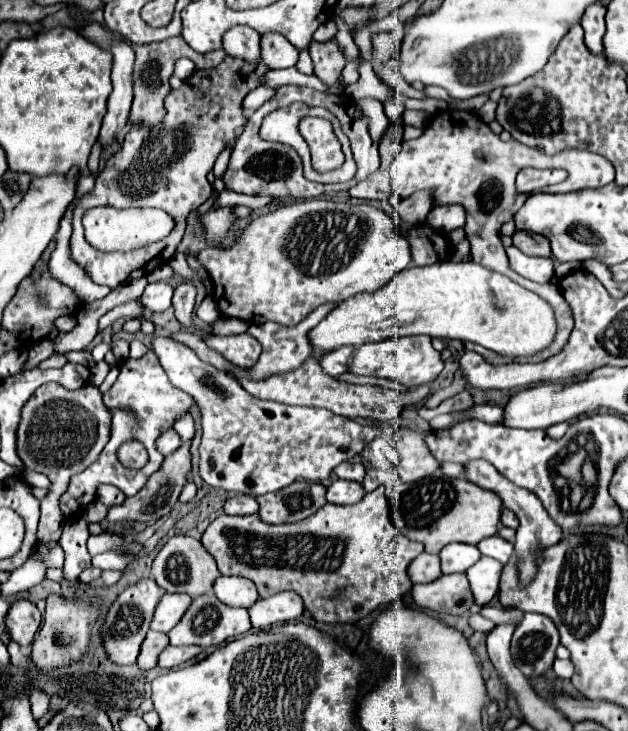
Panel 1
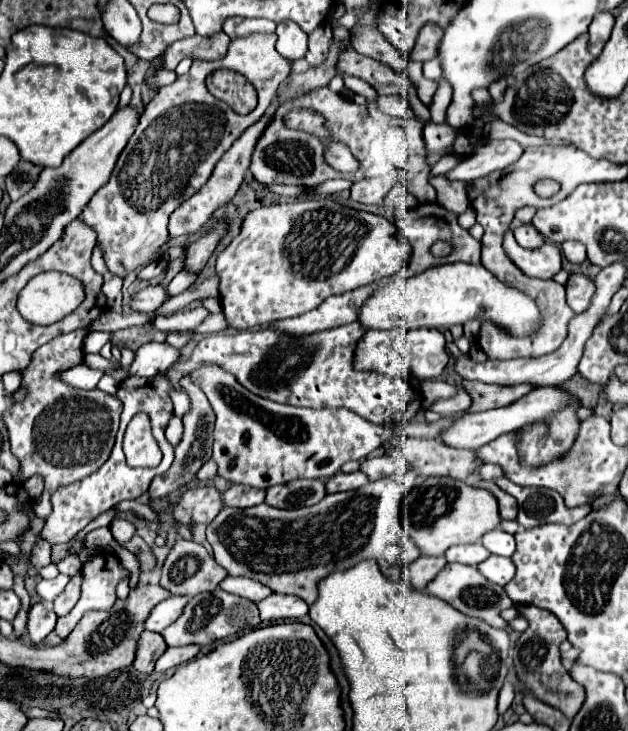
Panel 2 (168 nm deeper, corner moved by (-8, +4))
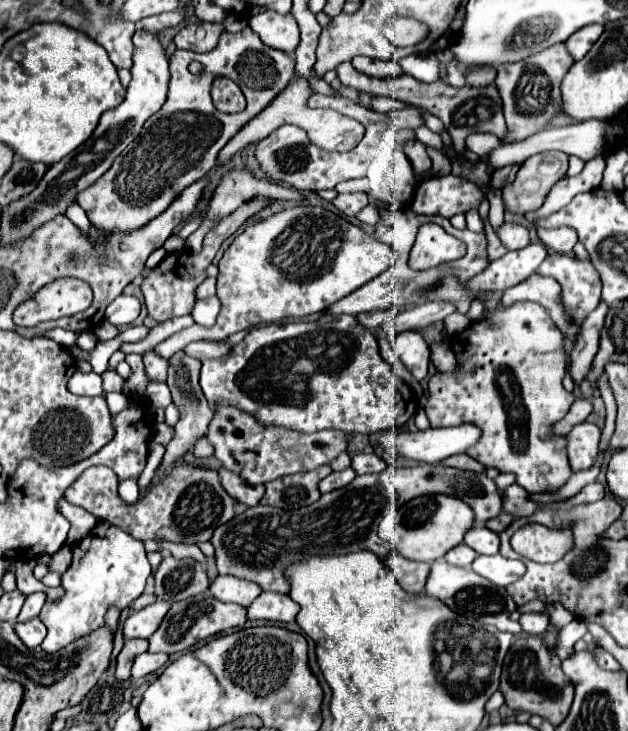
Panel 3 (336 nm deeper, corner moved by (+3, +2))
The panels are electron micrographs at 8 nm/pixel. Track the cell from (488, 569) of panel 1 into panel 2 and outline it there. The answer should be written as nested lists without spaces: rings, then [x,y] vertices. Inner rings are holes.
[[[492,554],[488,560],[484,560],[484,562],[478,566],[478,570],[480,570],[480,574],[482,574],[486,580],[490,580],[492,584],[500,584],[500,586],[508,584],[508,582],[512,580],[514,572],[516,572],[514,562],[512,562],[510,558],[494,556],[494,554]]]

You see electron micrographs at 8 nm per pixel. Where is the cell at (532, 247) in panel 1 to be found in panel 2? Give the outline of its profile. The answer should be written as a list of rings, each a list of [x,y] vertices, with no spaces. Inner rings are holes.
[[[522,224],[520,228],[514,230],[514,236],[516,236],[516,242],[518,242],[520,246],[530,248],[530,250],[540,248],[540,246],[546,242],[544,236],[542,236],[532,224]]]

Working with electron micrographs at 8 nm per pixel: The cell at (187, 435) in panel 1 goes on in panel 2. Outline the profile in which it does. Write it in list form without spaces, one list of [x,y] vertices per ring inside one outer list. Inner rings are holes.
[[[174,390],[174,392],[170,394],[170,398],[172,398],[172,402],[174,402],[174,412],[176,412],[176,416],[178,416],[178,418],[184,418],[184,414],[186,414],[188,408],[190,408],[188,394],[182,392],[182,390]]]

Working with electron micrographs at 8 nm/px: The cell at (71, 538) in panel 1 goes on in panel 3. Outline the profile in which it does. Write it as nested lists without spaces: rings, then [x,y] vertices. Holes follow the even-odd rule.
[[[37,592],[37,594],[27,596],[27,602],[25,602],[25,606],[23,606],[23,610],[19,612],[19,616],[17,616],[15,622],[25,622],[25,620],[31,620],[31,618],[39,616],[43,602],[45,602],[45,594],[43,594],[43,592]]]

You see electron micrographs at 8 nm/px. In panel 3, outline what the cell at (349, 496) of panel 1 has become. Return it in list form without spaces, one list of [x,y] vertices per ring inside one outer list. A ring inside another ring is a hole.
[[[349,468],[349,470],[343,470],[343,472],[331,472],[327,478],[323,478],[319,482],[319,490],[325,494],[325,492],[333,492],[337,488],[343,488],[347,486],[351,480],[355,478],[355,472]]]

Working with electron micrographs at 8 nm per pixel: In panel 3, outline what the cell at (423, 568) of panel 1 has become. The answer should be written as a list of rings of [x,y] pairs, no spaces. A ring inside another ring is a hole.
[[[395,550],[389,552],[387,566],[393,570],[393,574],[399,580],[399,584],[403,586],[403,590],[407,590],[411,594],[419,594],[423,590],[427,576],[429,576],[429,570],[431,570],[429,564],[407,560],[401,554],[397,554]]]

